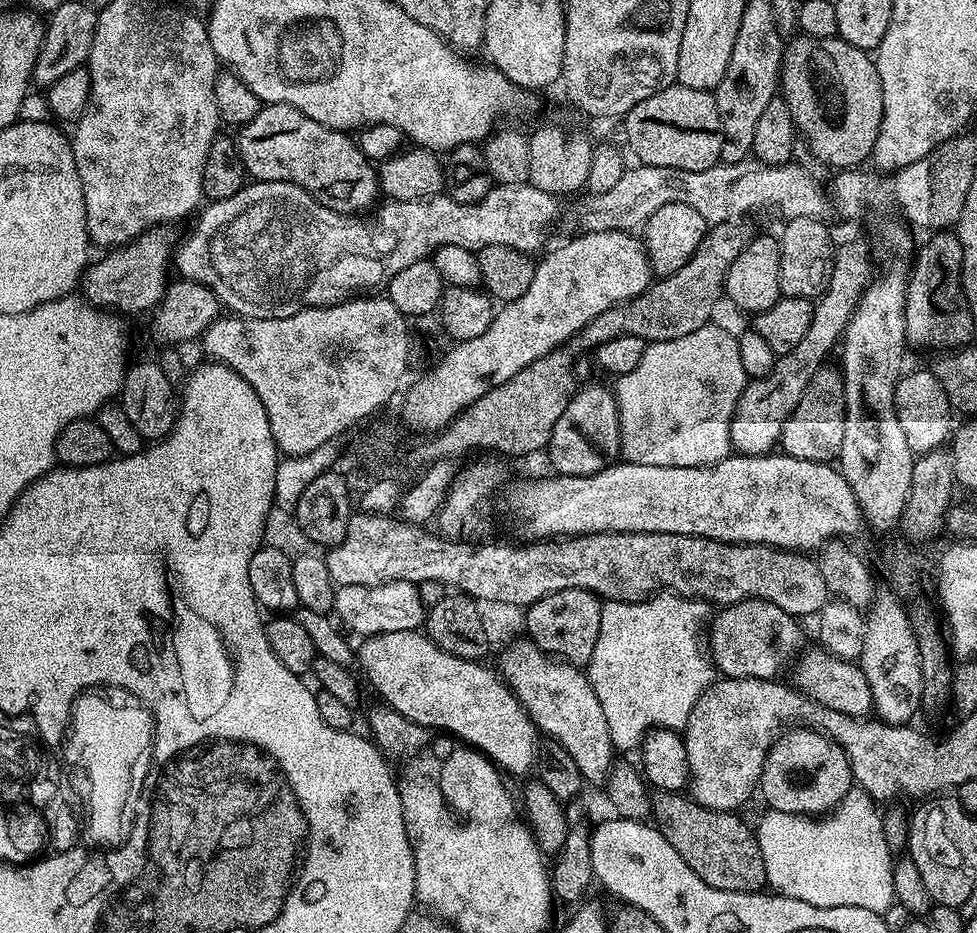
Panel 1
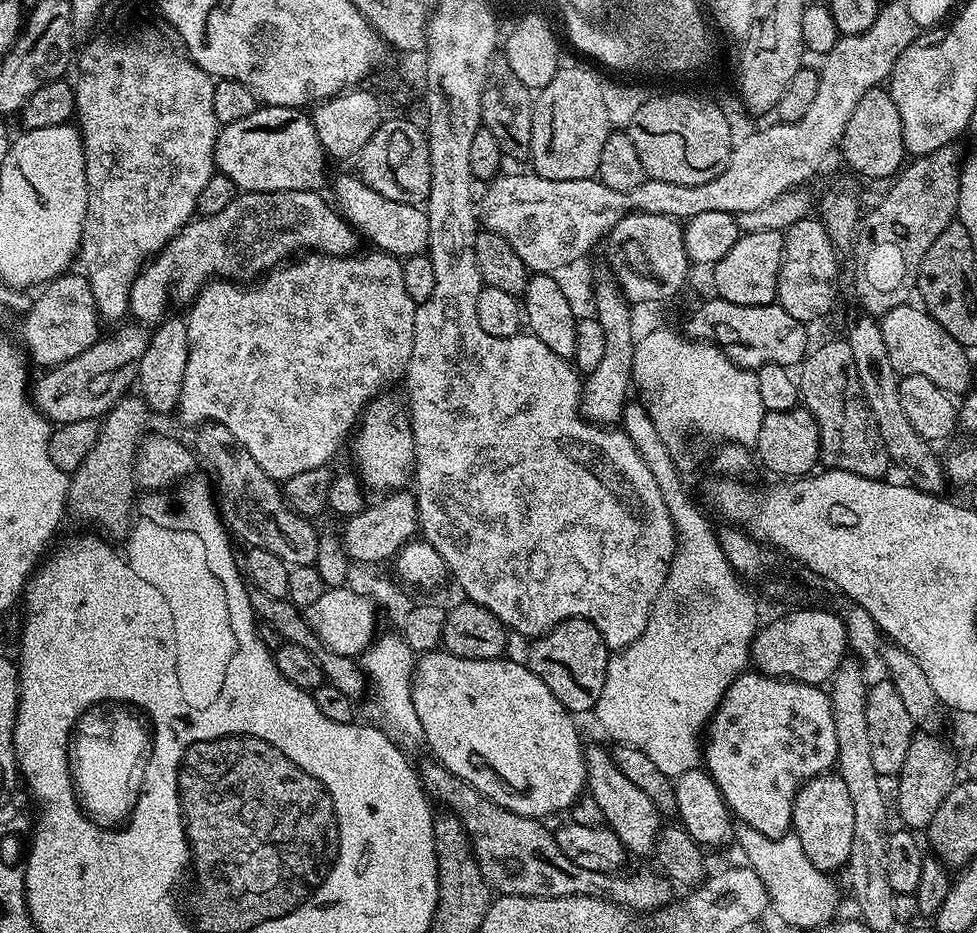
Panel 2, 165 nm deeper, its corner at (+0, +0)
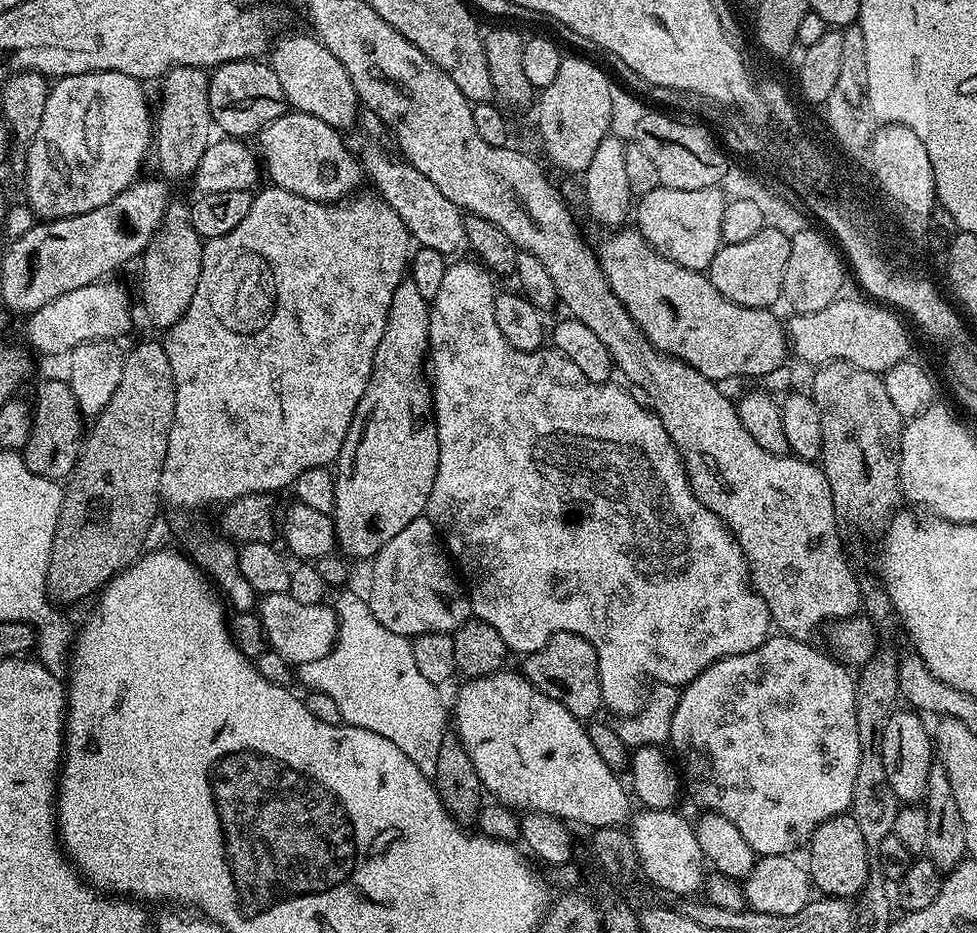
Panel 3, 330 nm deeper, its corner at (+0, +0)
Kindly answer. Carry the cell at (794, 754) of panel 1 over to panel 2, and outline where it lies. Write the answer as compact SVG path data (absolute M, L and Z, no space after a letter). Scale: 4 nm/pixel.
M839 774L816 776L800 785L792 804L791 831L801 839L807 857L818 870L836 874L847 865L850 838L854 838L854 802L850 802L850 790Z

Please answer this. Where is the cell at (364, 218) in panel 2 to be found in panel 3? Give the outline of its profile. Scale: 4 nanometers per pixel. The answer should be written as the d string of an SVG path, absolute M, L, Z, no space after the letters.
M289 110L258 133L258 156L263 171L275 187L302 198L327 204L351 197L359 189L356 187L365 183L366 177L357 153L351 152L340 136L343 135L326 126L322 118Z

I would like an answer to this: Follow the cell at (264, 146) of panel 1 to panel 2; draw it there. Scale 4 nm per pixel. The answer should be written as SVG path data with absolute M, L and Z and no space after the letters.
M257 106L254 114L223 125L216 139L216 172L230 178L240 192L320 190L329 183L328 164L311 115L299 108Z

